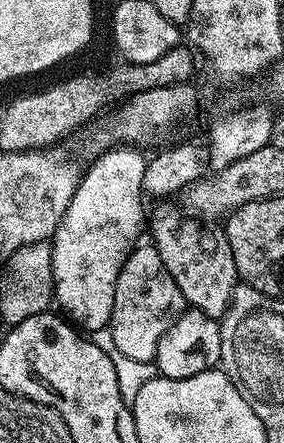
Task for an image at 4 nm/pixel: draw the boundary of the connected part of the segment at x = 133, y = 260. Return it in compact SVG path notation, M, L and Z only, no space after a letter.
M153 244L135 245L116 280L115 304L108 325L116 348L132 360L153 363L160 338L186 309L186 297L176 288L176 280L172 280L168 268L164 268L158 249Z

